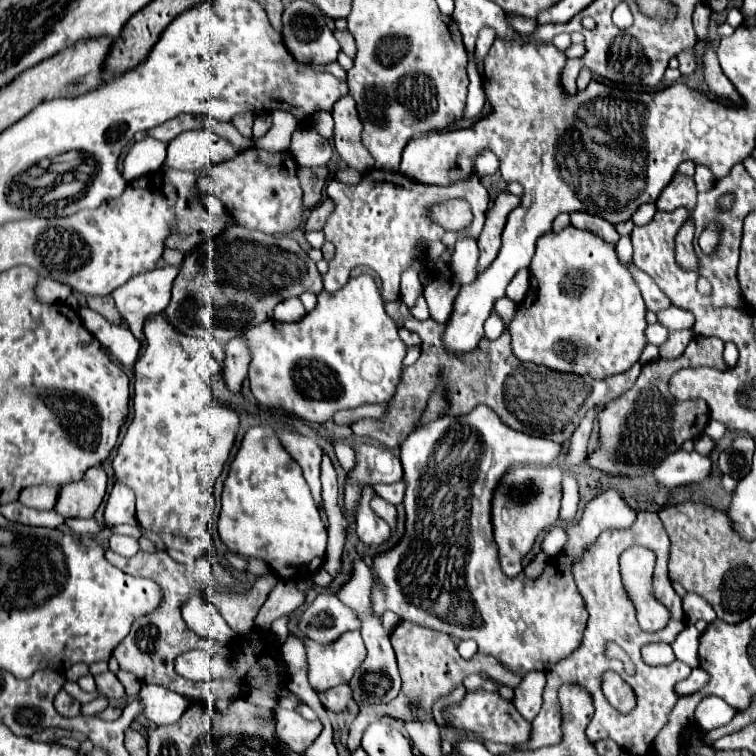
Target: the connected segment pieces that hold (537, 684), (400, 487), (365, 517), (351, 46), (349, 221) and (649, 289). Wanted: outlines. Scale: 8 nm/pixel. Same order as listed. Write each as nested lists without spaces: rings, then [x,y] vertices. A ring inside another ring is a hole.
[[[530,671],[528,675],[524,675],[520,687],[514,689],[514,705],[518,709],[518,713],[532,721],[536,717],[536,713],[540,711],[542,705],[542,691],[546,685],[546,675],[542,671]]]
[[[396,481],[396,483],[390,483],[390,485],[382,485],[382,483],[376,483],[372,485],[372,489],[386,501],[390,501],[392,505],[398,505],[402,503],[404,499],[404,491],[406,491],[406,481]]]
[[[366,487],[362,505],[356,511],[356,525],[358,525],[356,533],[358,533],[358,539],[366,547],[378,547],[384,541],[388,541],[388,537],[390,537],[390,527],[382,519],[376,519],[376,515],[372,515],[372,509],[368,507],[368,499],[372,495],[374,495],[374,491],[370,487]]]
[[[336,29],[334,35],[336,35],[338,43],[342,45],[342,51],[344,51],[348,57],[354,59],[354,55],[356,55],[356,41],[354,41],[352,33],[348,33],[348,31],[338,31],[338,29]]]
[[[380,169],[362,173],[360,183],[356,185],[344,185],[336,179],[330,179],[330,183],[326,185],[326,195],[328,199],[334,201],[334,211],[328,215],[328,221],[322,231],[326,241],[334,245],[336,253],[334,259],[330,261],[328,273],[324,275],[324,289],[328,293],[338,291],[348,283],[350,271],[354,267],[366,265],[374,269],[382,279],[380,293],[384,301],[400,299],[400,275],[410,265],[412,251],[420,239],[428,243],[426,249],[428,269],[434,275],[448,271],[454,253],[454,243],[464,235],[470,235],[474,239],[480,235],[484,227],[486,205],[490,203],[490,195],[476,175],[472,175],[468,181],[458,181],[452,187],[428,187],[404,177],[402,173],[380,171]],[[458,197],[470,203],[474,215],[466,231],[446,231],[438,223],[434,223],[430,215],[426,215],[426,209],[432,207],[434,203],[440,203],[444,199],[458,199]]]
[[[632,263],[629,267],[629,271],[634,277],[634,281],[636,281],[636,285],[640,287],[640,291],[642,291],[642,297],[644,297],[644,303],[646,303],[646,309],[650,309],[650,311],[662,311],[662,309],[668,309],[672,303],[670,303],[670,299],[662,293],[662,291],[658,291],[658,287],[656,287],[656,283],[652,283],[652,279],[648,279],[648,275],[644,275],[636,265]]]

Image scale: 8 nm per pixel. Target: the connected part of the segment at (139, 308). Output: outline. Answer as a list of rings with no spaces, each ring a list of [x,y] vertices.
[[[166,265],[162,269],[138,273],[130,281],[112,291],[116,309],[128,321],[130,331],[142,341],[142,345],[146,345],[146,339],[142,333],[144,325],[140,323],[140,319],[164,311],[164,307],[170,301],[170,289],[176,275],[178,267]]]

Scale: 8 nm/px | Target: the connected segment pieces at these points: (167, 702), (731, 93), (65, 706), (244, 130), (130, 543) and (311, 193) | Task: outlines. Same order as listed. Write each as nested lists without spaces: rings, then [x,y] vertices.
[[[142,685],[140,689],[142,715],[154,725],[176,723],[188,707],[188,699],[160,685]]]
[[[706,49],[702,55],[702,63],[704,63],[704,81],[708,83],[710,93],[714,93],[716,97],[730,101],[730,103],[740,103],[740,95],[734,89],[734,85],[728,81],[728,77],[722,73],[718,57],[714,53],[714,49]]]
[[[64,689],[56,695],[54,707],[56,707],[56,711],[58,711],[60,715],[64,715],[64,717],[76,717],[76,715],[80,715],[80,703],[78,703],[74,697],[70,697]]]
[[[244,113],[244,115],[236,115],[232,119],[232,125],[244,135],[244,137],[252,137],[252,121],[254,121],[254,115],[252,113]]]
[[[112,535],[110,537],[110,549],[124,555],[124,557],[132,557],[138,553],[138,539],[134,537],[128,537],[128,535]]]
[[[327,166],[320,167],[298,167],[300,187],[302,187],[302,207],[312,209],[322,201],[322,189],[326,185],[328,177]]]

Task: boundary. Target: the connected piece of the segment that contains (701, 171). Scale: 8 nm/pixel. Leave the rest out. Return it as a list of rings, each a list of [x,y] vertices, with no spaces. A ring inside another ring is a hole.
[[[698,165],[698,167],[696,167],[696,173],[694,173],[694,181],[696,181],[698,191],[708,191],[708,189],[712,187],[712,183],[716,181],[716,177],[712,175],[710,169]]]

